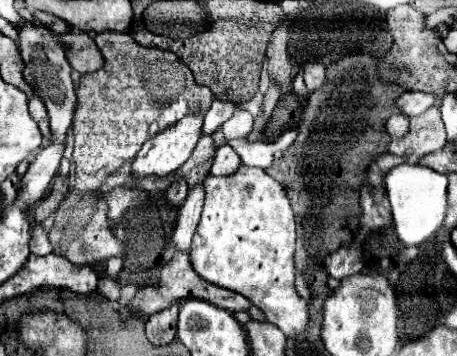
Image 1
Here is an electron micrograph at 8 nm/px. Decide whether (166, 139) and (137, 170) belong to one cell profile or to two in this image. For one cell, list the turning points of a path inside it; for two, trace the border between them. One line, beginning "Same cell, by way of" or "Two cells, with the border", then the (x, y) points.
Same cell, by way of (154, 156)

